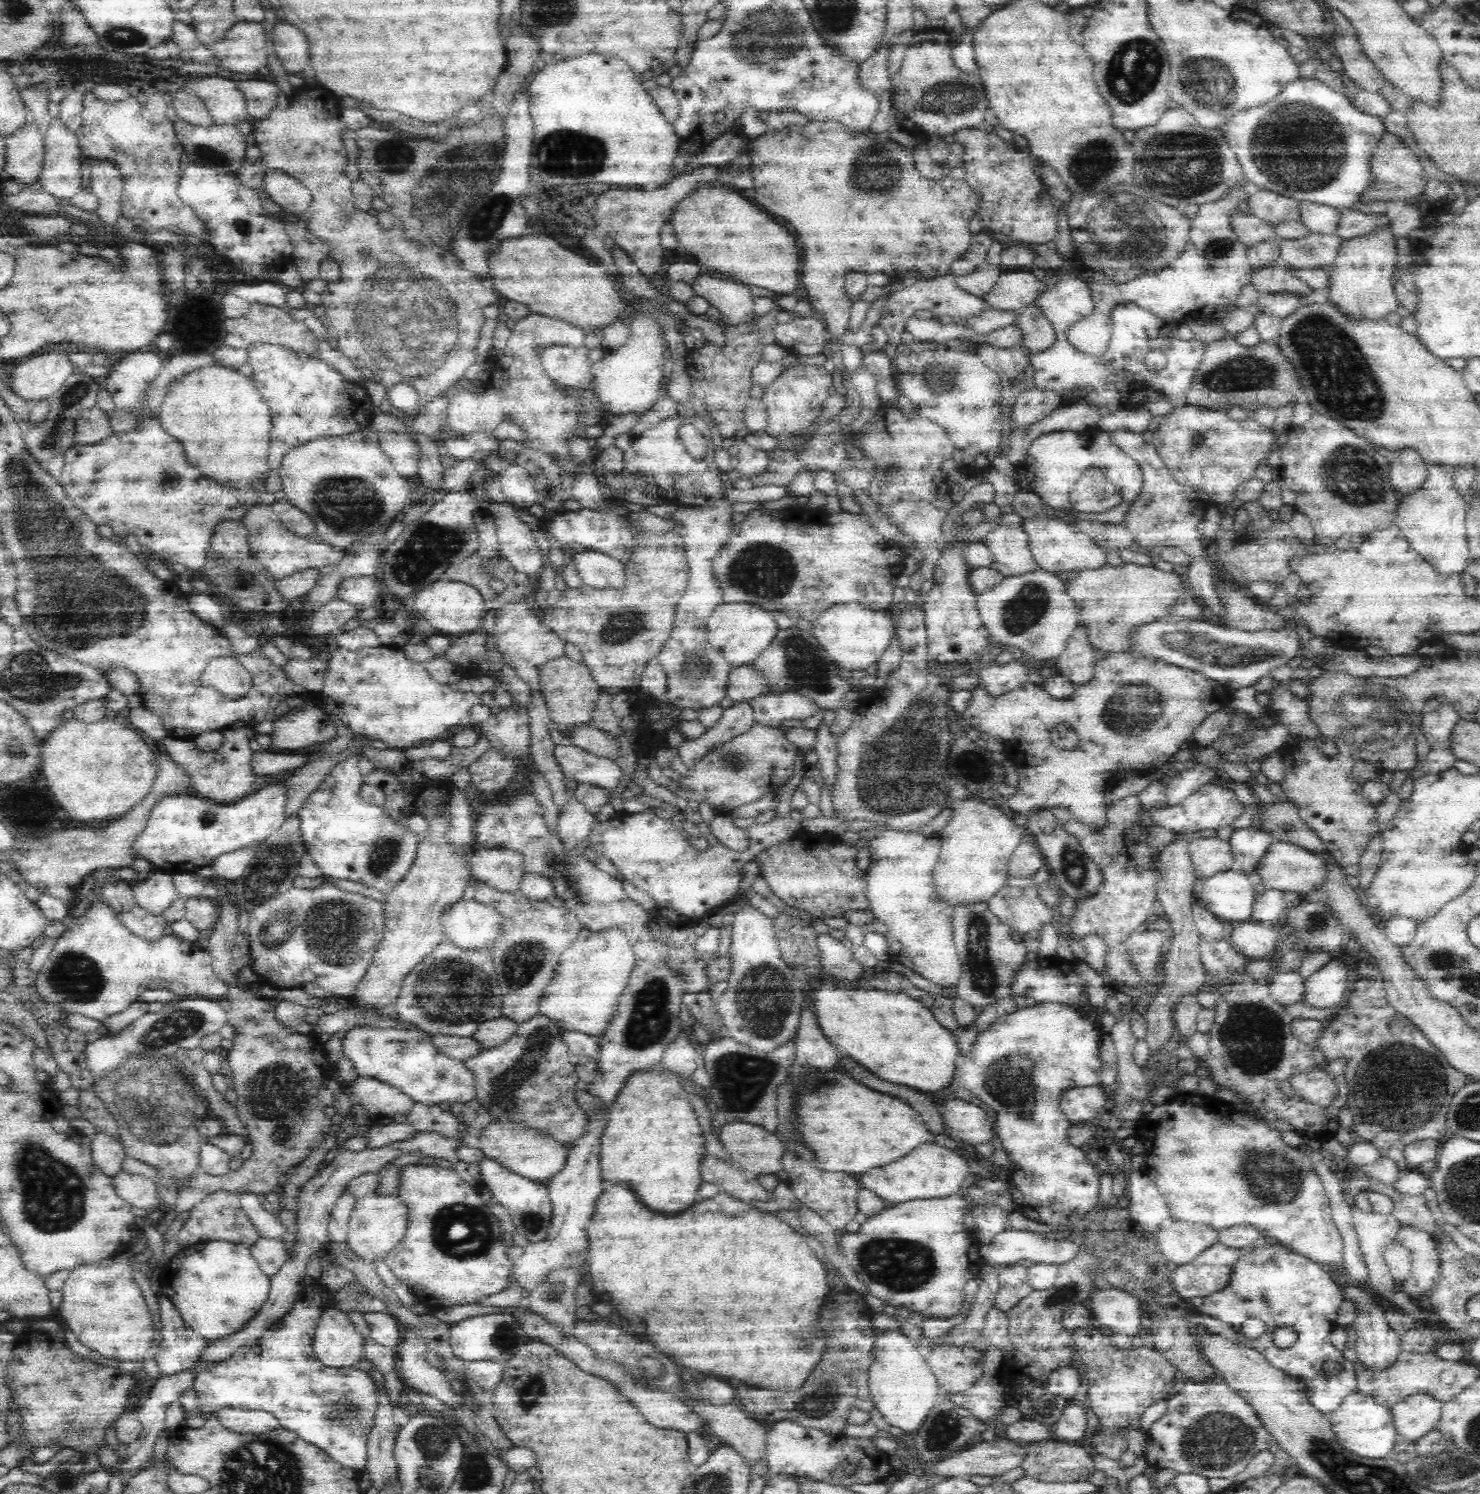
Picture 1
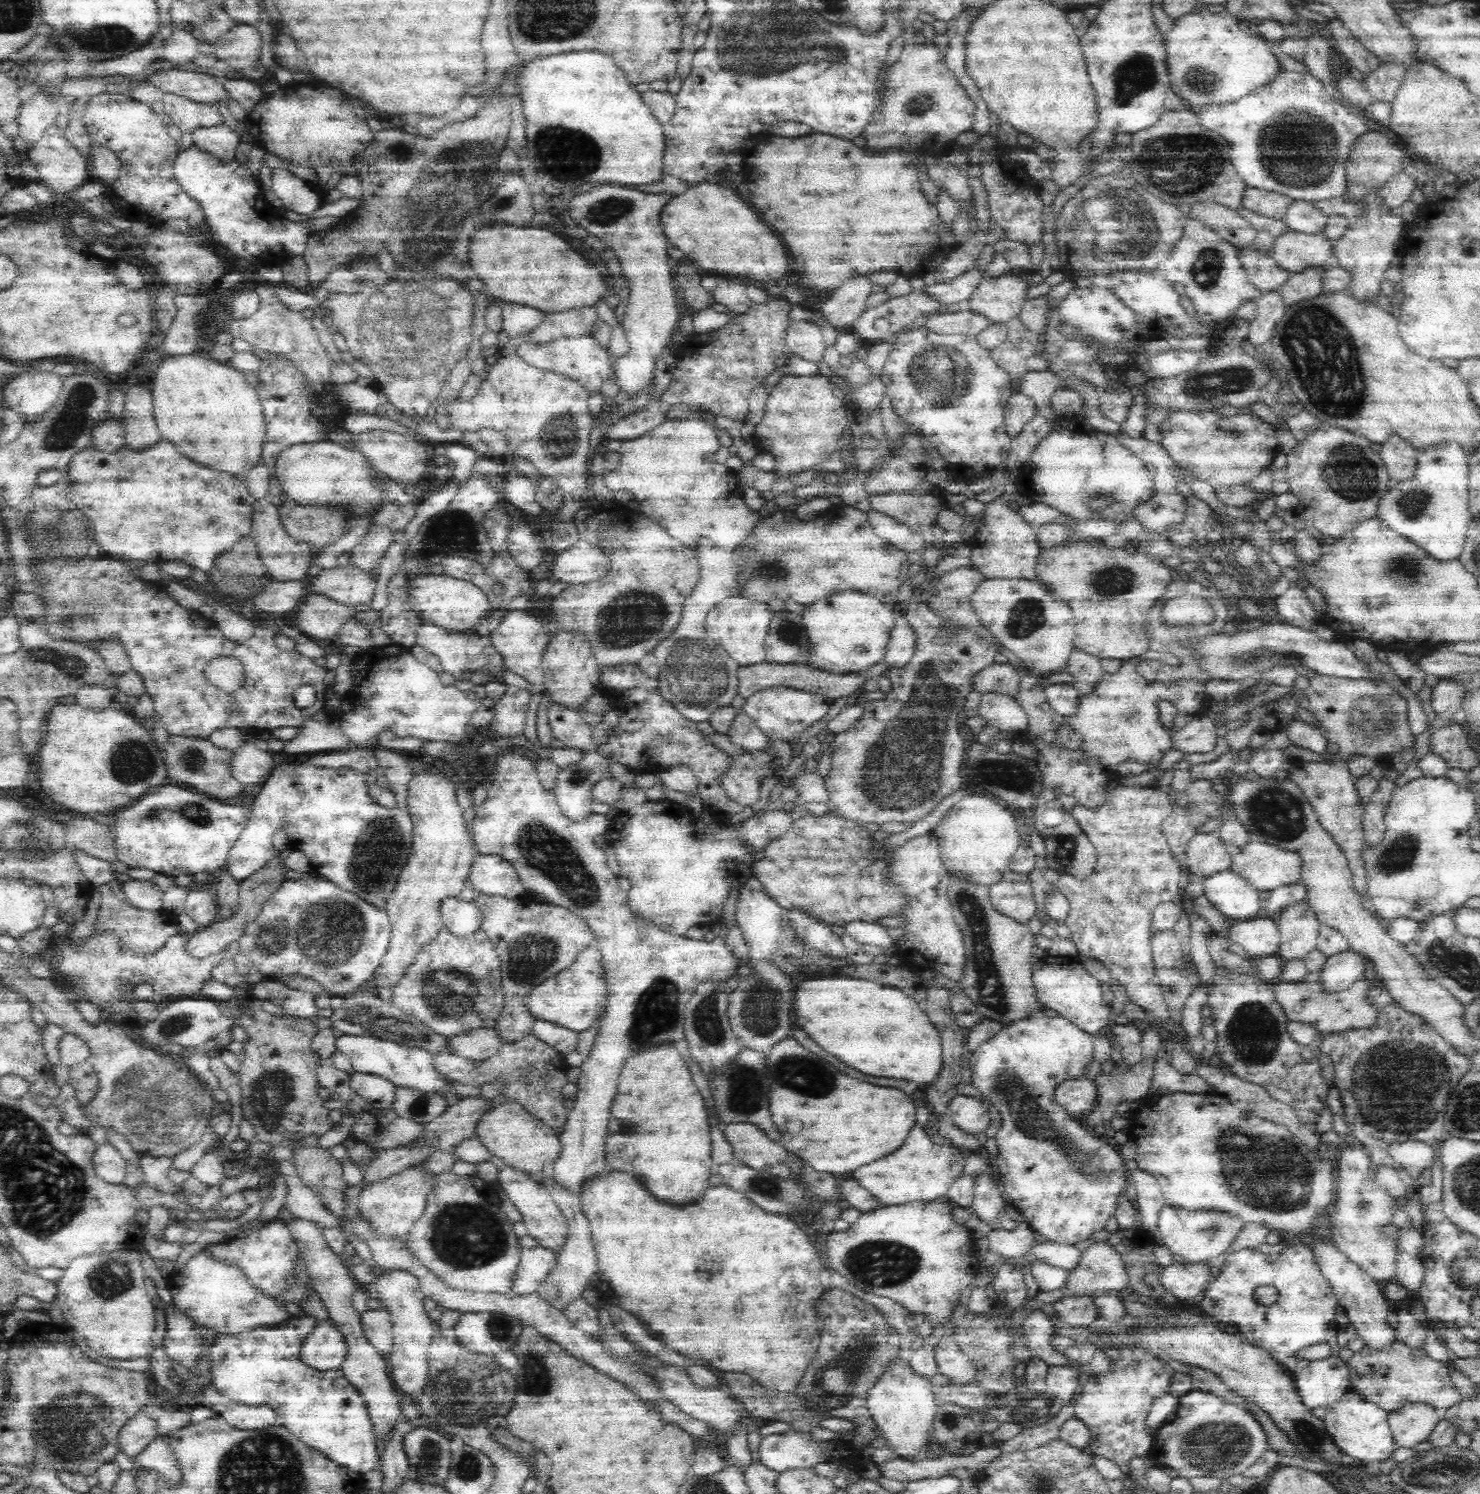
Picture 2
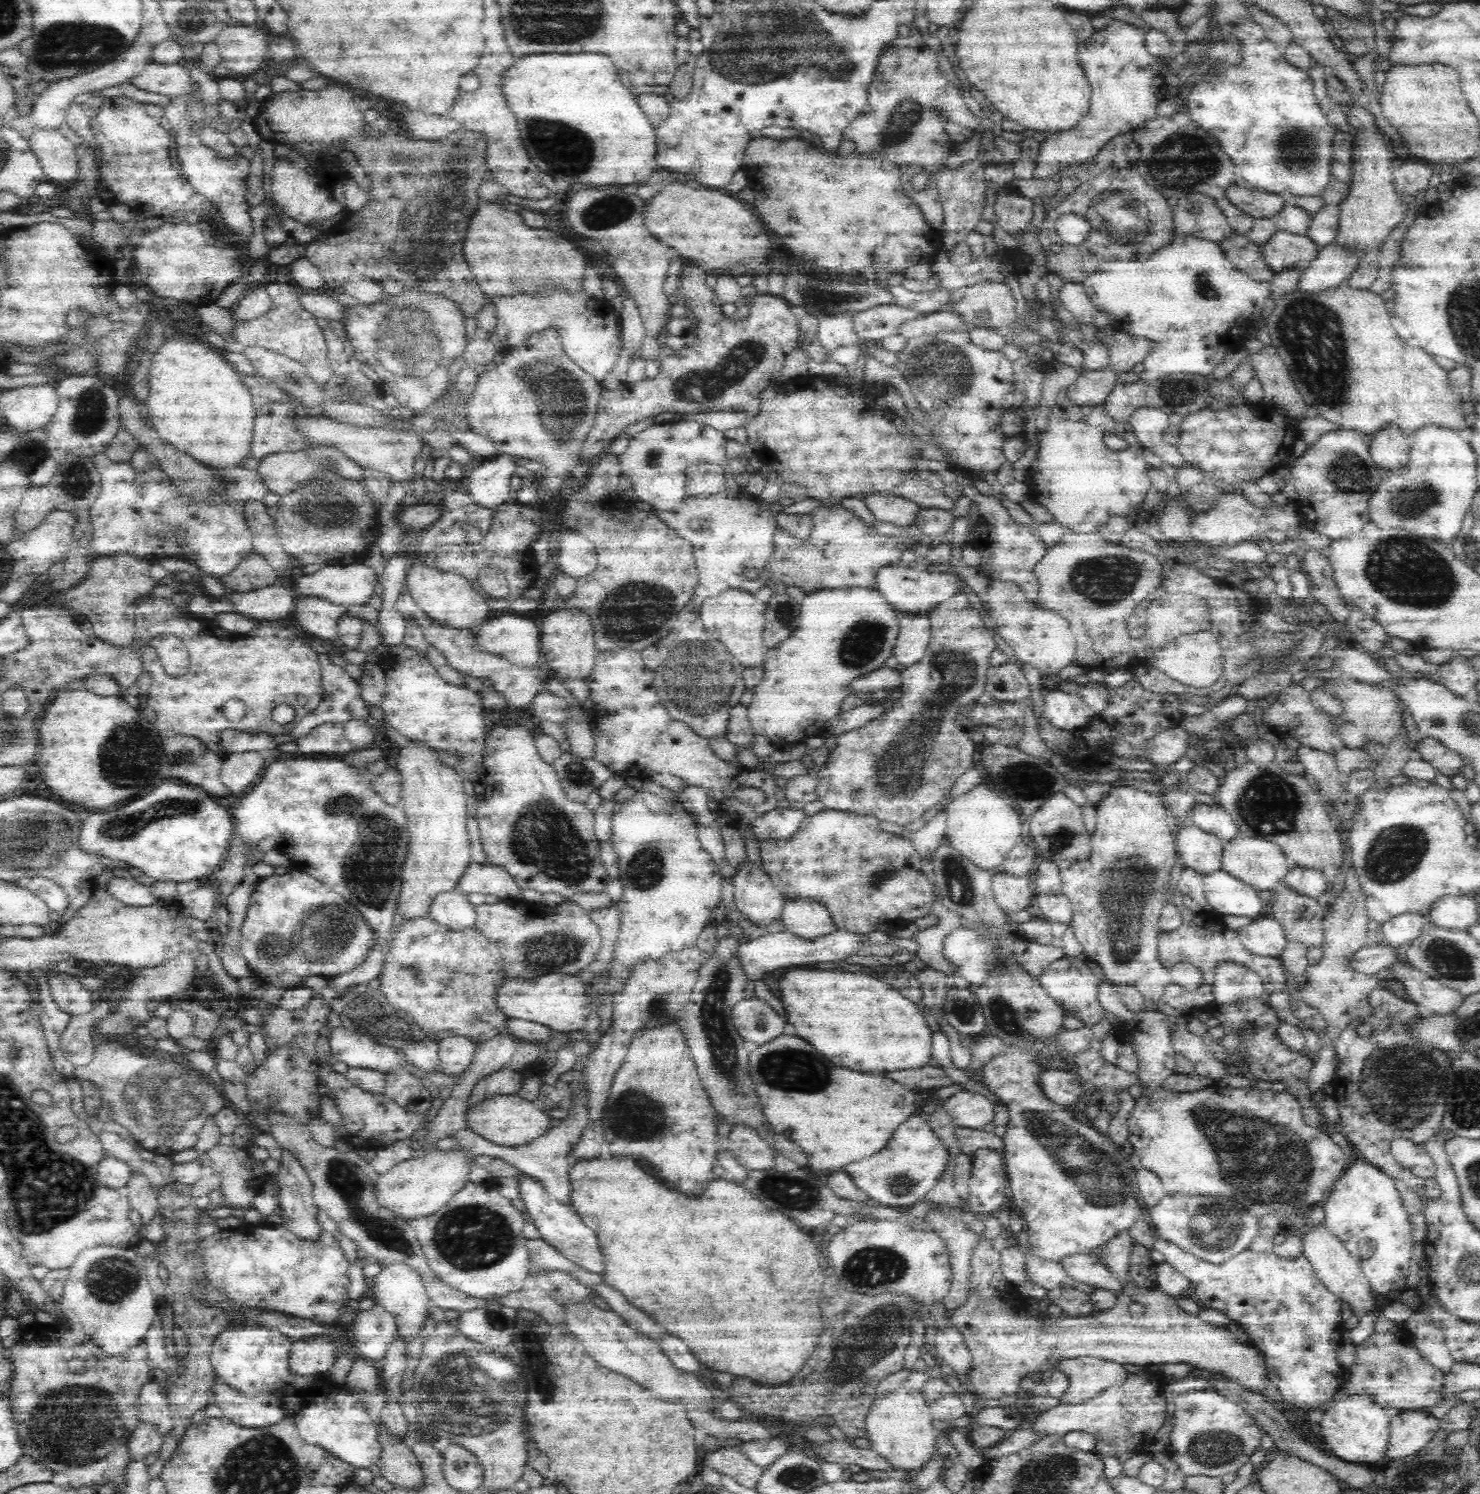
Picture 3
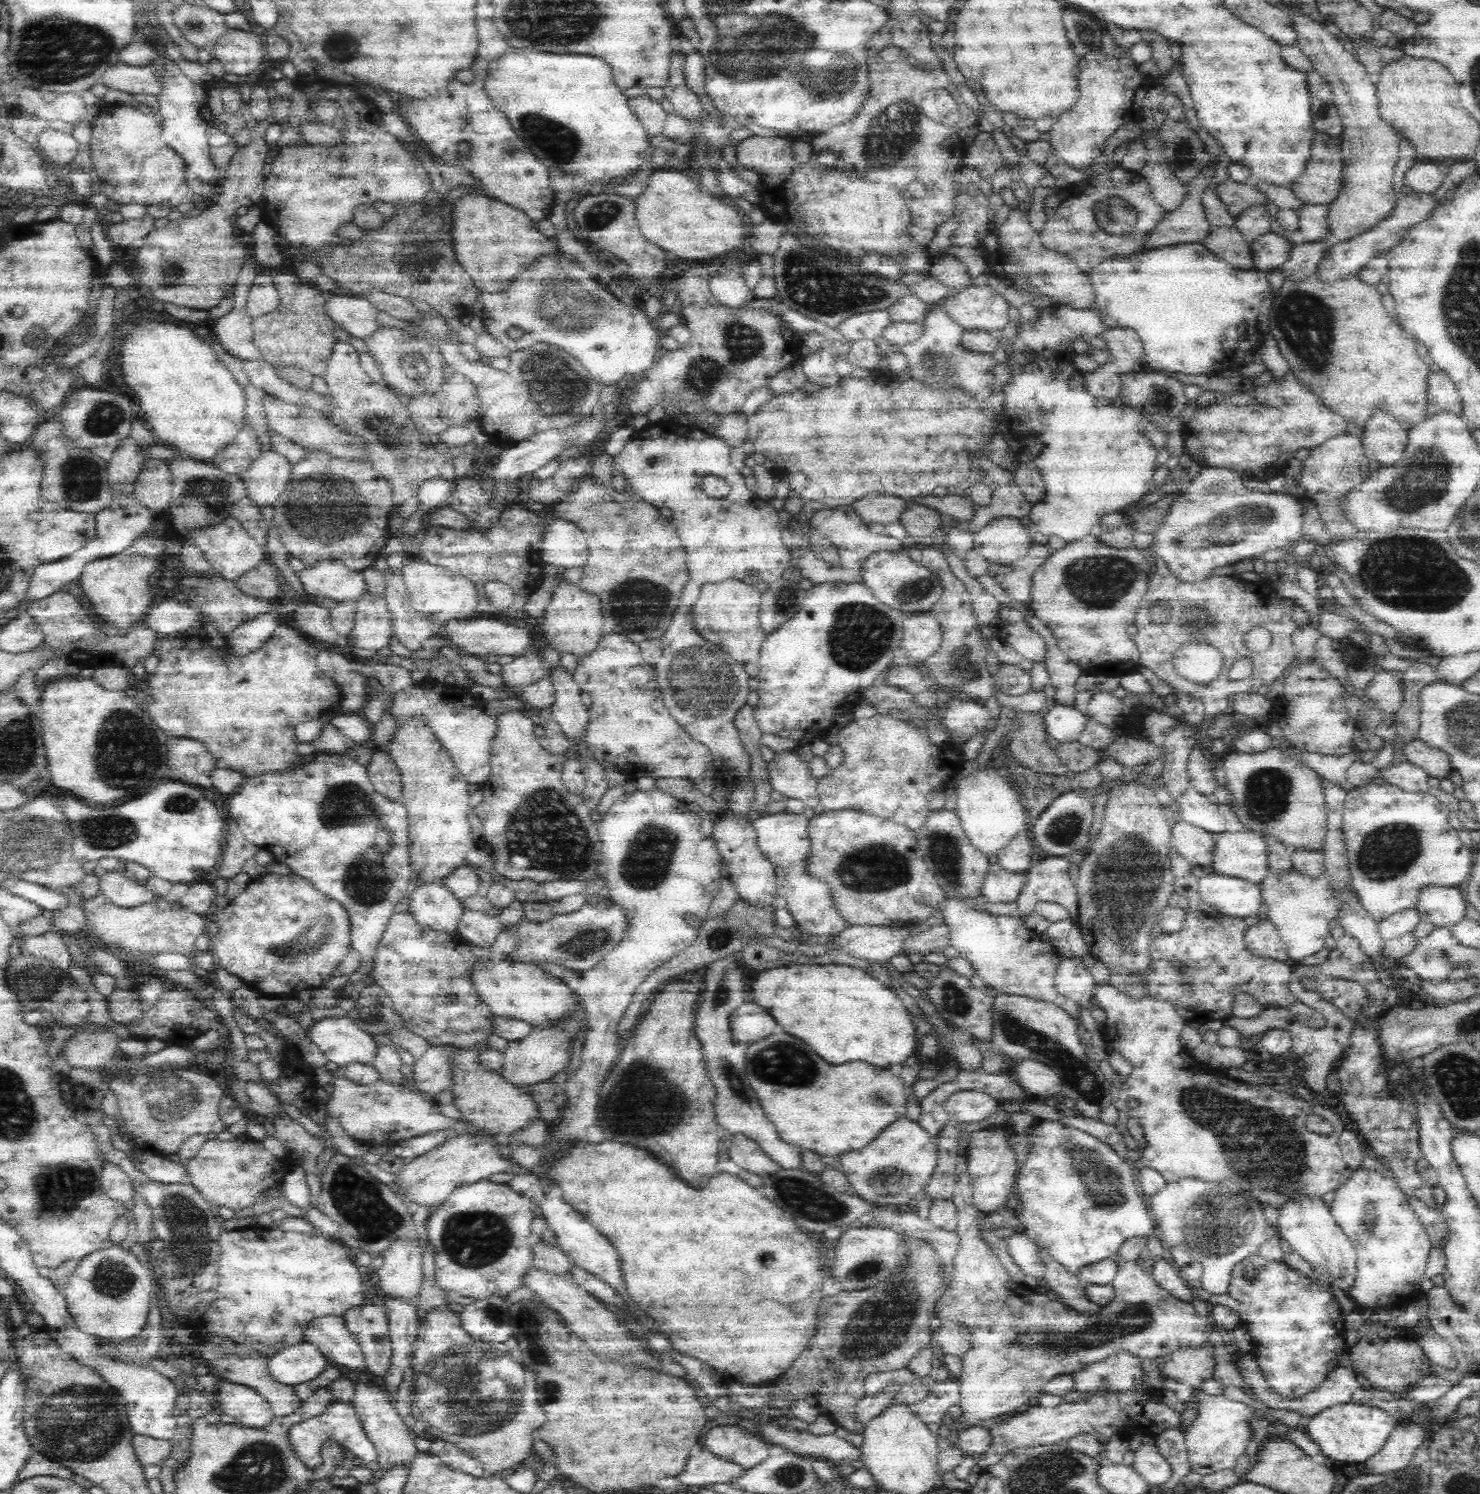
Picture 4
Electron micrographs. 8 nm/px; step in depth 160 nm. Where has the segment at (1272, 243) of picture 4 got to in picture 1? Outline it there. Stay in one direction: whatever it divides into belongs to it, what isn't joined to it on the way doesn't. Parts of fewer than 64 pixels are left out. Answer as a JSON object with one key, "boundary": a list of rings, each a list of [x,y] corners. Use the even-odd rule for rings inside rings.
{"boundary":[[[1308,233],[1279,242],[1278,264],[1291,271],[1332,268],[1342,239],[1335,234]]]}

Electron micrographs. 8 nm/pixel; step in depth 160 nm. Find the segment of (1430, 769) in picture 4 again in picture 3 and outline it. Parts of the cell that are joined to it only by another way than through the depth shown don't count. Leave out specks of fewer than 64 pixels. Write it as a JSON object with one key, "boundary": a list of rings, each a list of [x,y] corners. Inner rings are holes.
{"boundary":[[[1421,739],[1416,744],[1415,756],[1426,761],[1434,770],[1444,776],[1453,777],[1461,774],[1461,758],[1449,748],[1443,747],[1437,740]]]}

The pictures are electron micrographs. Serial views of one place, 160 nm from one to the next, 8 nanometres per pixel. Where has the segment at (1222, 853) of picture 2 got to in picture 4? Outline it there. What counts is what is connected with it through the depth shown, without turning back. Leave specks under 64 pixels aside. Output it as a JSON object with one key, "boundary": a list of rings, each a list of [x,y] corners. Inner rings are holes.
{"boundary":[[[1179,817],[1171,827],[1171,832],[1171,848],[1174,848],[1192,866],[1208,866],[1211,864],[1215,847],[1213,833],[1193,824],[1188,824]]]}

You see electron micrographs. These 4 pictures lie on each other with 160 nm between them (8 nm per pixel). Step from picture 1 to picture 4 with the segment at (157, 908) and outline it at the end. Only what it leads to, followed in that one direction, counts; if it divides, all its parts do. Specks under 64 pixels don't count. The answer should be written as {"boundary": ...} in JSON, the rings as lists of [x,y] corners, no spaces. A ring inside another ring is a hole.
{"boundary":[[[110,872],[99,879],[100,892],[119,907],[132,908],[156,898],[142,882],[124,876],[122,872]]]}

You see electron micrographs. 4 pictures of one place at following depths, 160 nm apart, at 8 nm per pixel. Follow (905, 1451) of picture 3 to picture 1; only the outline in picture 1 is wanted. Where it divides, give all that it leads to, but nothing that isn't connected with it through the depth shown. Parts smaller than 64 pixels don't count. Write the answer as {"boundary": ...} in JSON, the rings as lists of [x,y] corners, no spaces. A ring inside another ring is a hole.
{"boundary":[[[899,1329],[882,1331],[882,1336],[878,1336],[874,1344],[874,1360],[869,1368],[869,1396],[873,1406],[876,1406],[876,1410],[886,1420],[886,1424],[906,1434],[918,1431],[930,1410],[934,1408],[935,1402],[942,1396],[936,1377],[925,1361],[920,1346]]]}

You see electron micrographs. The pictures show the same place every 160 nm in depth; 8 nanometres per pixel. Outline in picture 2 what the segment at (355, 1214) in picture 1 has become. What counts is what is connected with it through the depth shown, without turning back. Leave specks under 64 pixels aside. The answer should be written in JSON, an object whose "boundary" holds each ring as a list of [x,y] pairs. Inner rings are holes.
{"boundary":[[[412,1166],[384,1180],[374,1181],[361,1190],[357,1199],[358,1209],[368,1221],[376,1225],[378,1231],[406,1240],[412,1225],[424,1214],[429,1197],[438,1188],[438,1176],[436,1172],[430,1172],[428,1168]]]}

